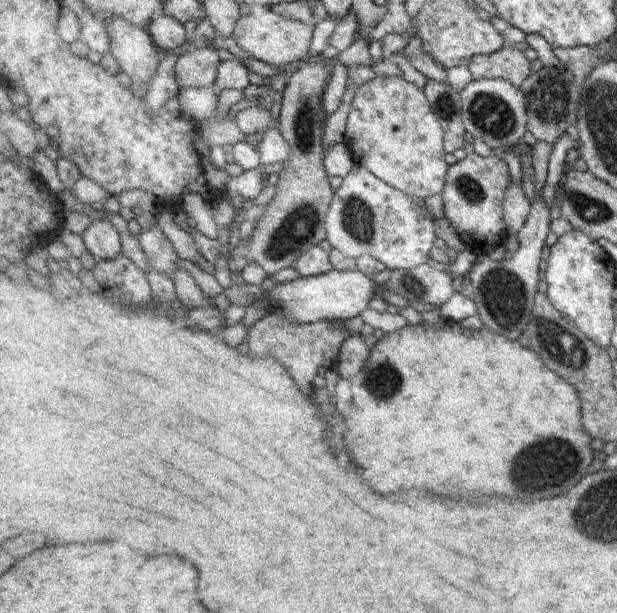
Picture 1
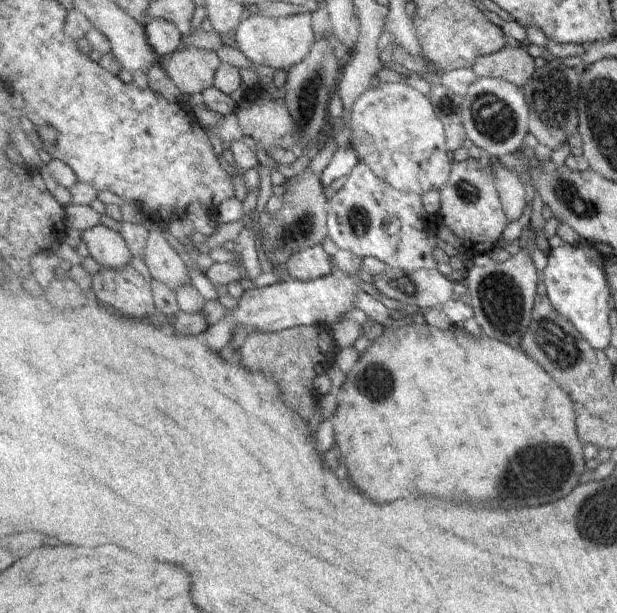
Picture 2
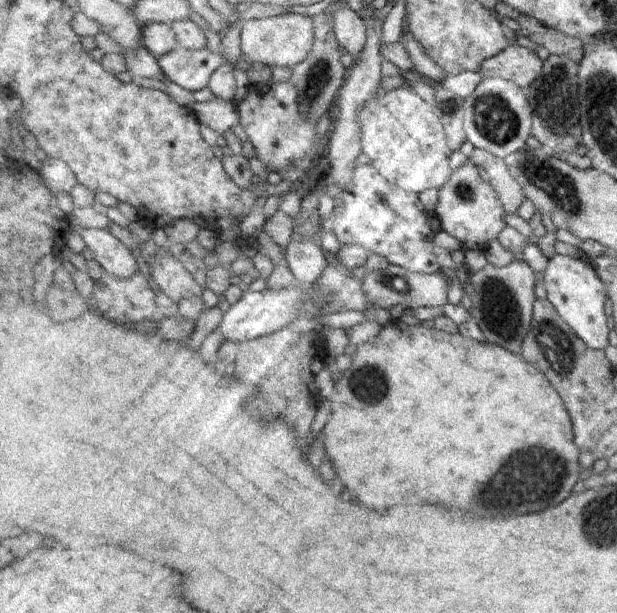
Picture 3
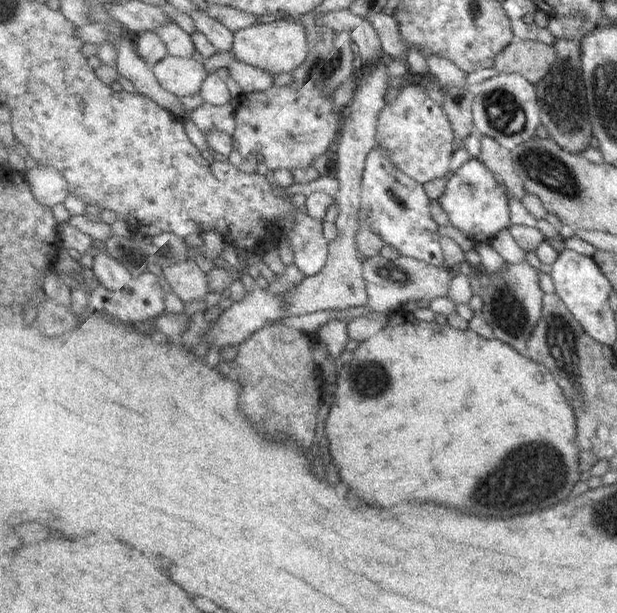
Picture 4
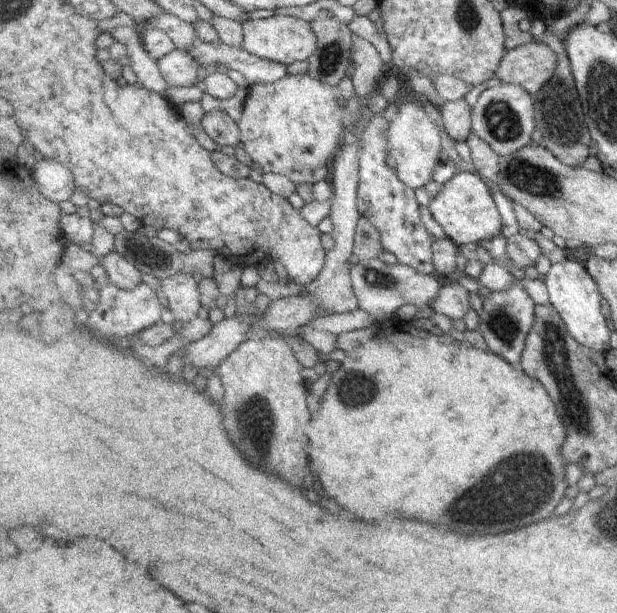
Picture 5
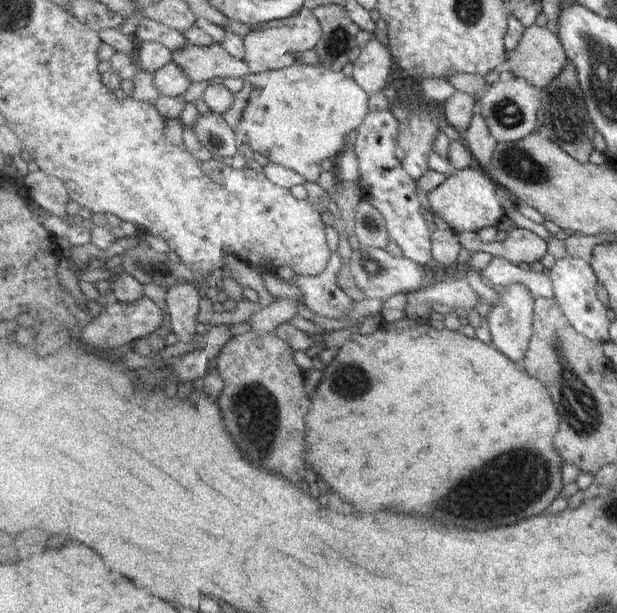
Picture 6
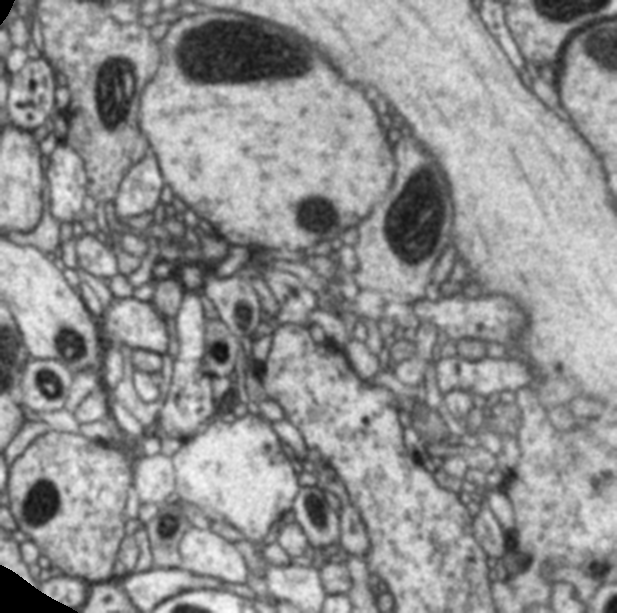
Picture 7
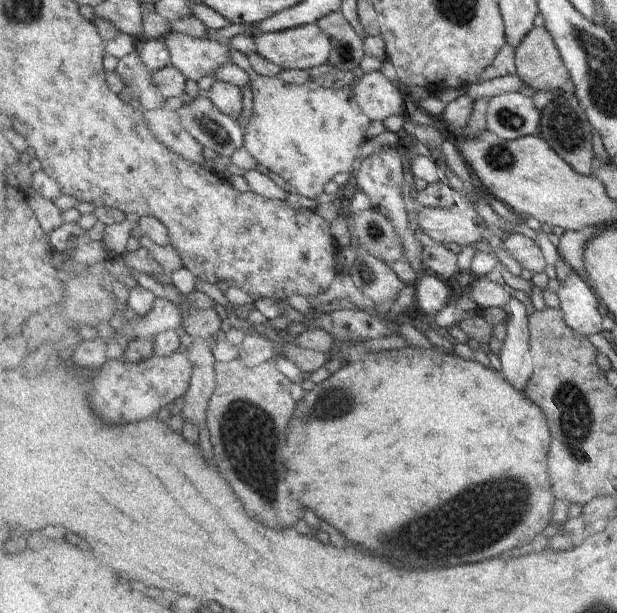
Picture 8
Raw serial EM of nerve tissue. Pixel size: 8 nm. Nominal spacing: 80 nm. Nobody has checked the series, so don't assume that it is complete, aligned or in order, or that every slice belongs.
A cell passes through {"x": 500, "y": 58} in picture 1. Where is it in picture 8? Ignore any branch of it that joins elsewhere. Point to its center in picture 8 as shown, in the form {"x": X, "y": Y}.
{"x": 540, "y": 64}

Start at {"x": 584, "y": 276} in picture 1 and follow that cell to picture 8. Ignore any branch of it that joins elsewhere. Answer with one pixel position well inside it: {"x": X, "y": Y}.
{"x": 579, "y": 303}

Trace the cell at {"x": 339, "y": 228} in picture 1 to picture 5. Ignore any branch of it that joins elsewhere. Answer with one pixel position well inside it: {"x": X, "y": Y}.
{"x": 392, "y": 207}

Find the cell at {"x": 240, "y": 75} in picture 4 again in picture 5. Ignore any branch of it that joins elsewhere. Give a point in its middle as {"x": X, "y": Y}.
{"x": 258, "y": 71}

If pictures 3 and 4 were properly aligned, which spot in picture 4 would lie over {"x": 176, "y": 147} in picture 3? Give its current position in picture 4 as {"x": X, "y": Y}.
{"x": 169, "y": 155}

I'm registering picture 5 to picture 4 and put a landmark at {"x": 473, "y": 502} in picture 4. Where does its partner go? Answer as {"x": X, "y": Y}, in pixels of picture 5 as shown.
{"x": 466, "y": 510}

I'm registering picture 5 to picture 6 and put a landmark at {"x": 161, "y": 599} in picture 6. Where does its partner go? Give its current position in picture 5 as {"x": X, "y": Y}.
{"x": 163, "y": 589}

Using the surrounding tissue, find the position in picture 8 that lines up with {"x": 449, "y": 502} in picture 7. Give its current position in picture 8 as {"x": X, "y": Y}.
{"x": 101, "y": 199}

